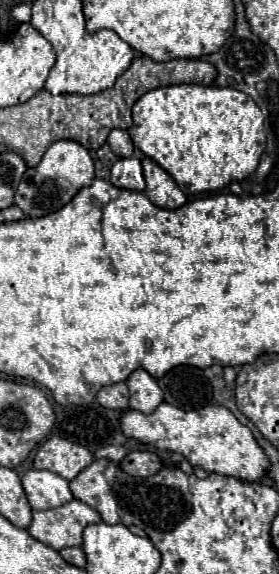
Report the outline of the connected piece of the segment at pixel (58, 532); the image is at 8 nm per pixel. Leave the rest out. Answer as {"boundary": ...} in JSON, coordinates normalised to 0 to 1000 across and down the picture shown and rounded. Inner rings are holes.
{"boundary":[[[258,869],[201,887],[115,890],[100,929],[143,946],[215,960],[229,953],[287,953],[294,925],[323,911],[358,911],[358,894],[308,876]]]}

